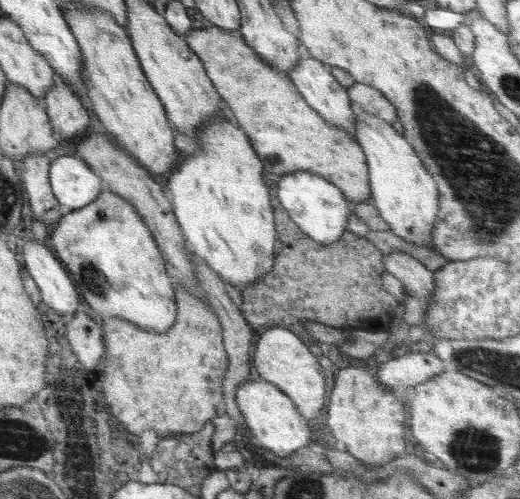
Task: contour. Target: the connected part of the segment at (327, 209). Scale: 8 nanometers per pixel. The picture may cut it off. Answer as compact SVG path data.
M296 171L282 175L277 182L279 206L288 216L316 242L331 245L347 230L348 217L352 214L352 204L345 199L343 192L323 176L310 171Z

